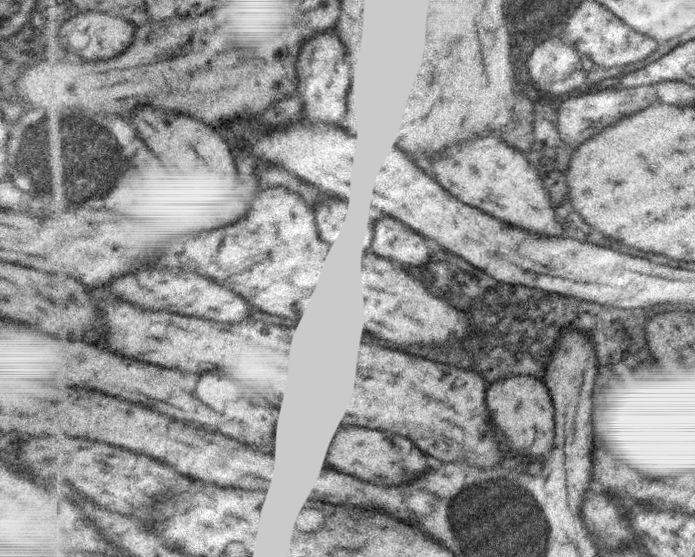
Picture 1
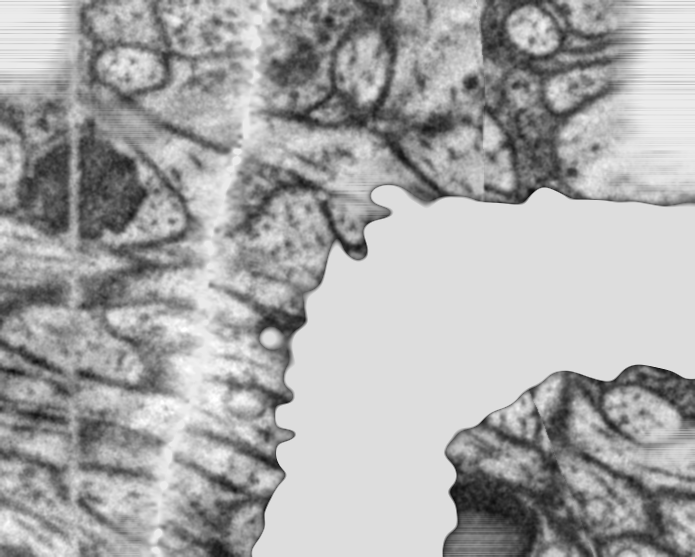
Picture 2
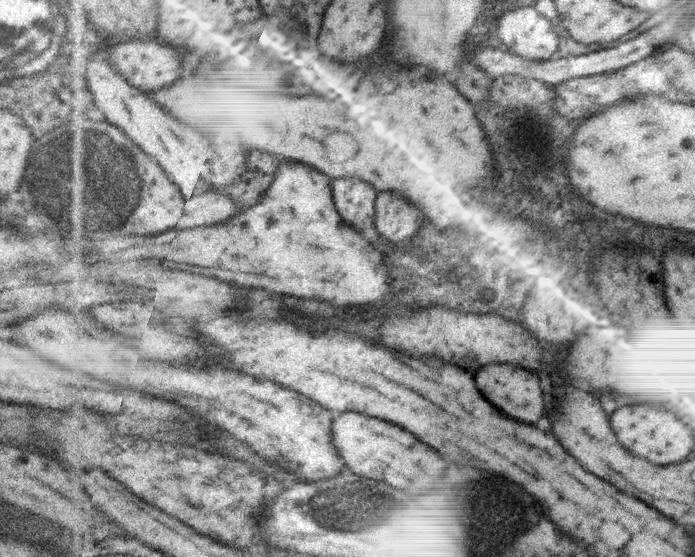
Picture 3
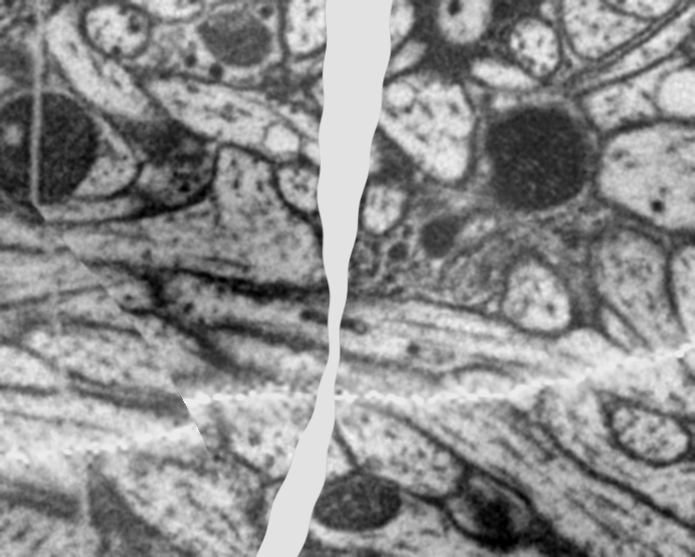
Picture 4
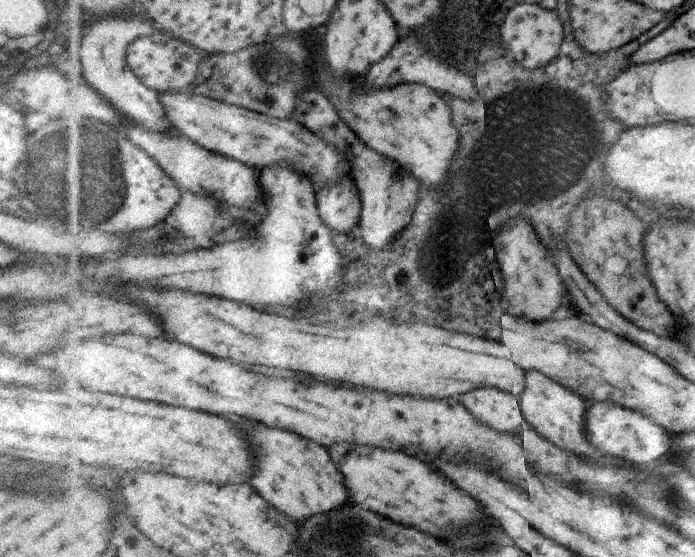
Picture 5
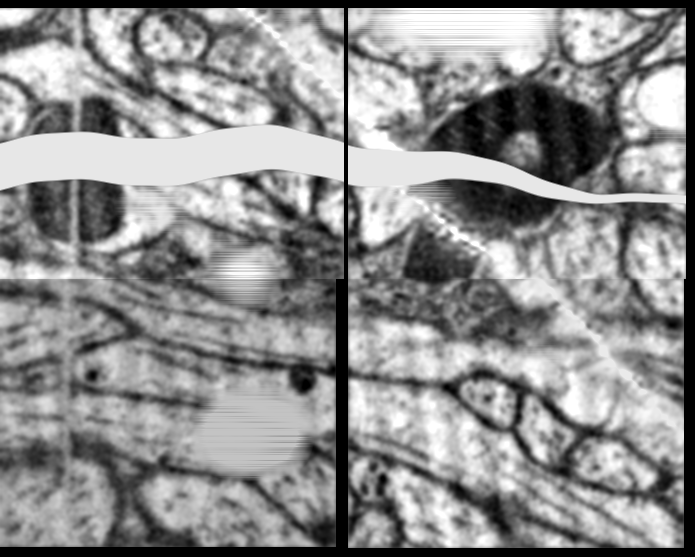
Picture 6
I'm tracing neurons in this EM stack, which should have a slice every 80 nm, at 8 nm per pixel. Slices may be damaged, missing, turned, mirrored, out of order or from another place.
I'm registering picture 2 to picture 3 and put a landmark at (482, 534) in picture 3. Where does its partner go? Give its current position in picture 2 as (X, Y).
(475, 546)

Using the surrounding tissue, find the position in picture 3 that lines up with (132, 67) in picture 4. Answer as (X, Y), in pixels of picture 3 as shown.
(172, 104)

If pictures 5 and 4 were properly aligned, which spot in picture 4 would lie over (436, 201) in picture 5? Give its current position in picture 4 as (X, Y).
(437, 178)

